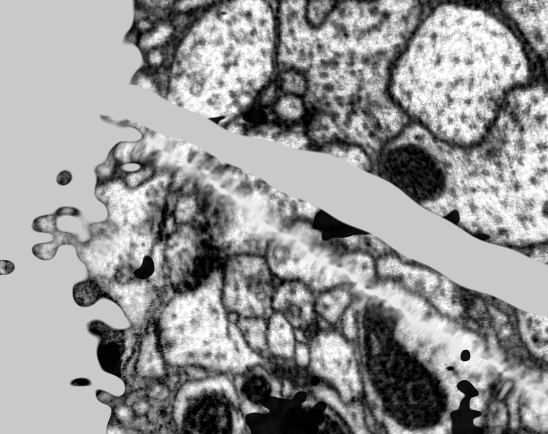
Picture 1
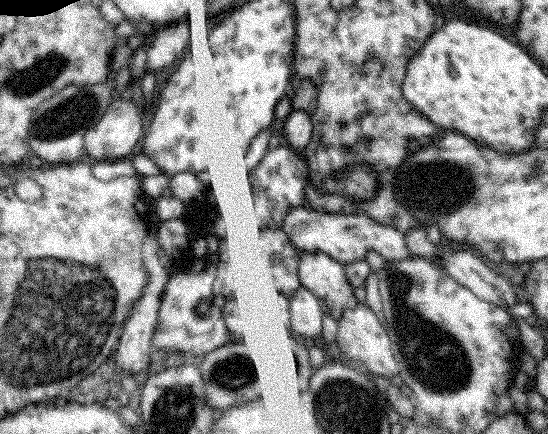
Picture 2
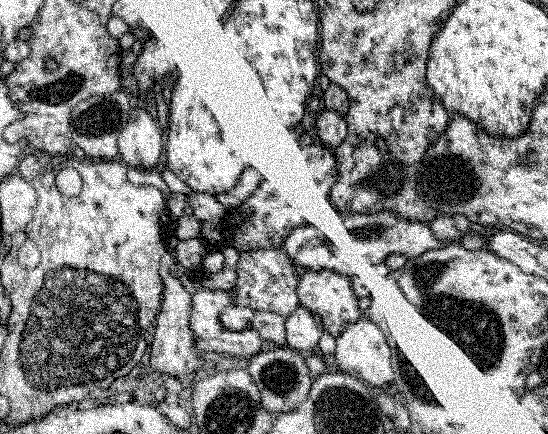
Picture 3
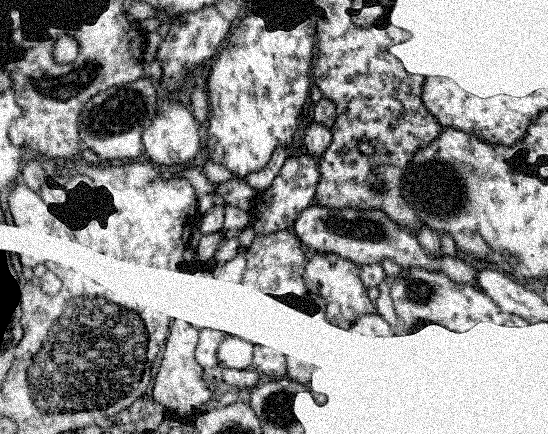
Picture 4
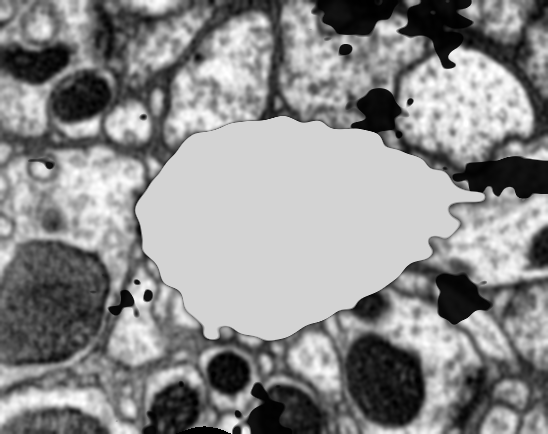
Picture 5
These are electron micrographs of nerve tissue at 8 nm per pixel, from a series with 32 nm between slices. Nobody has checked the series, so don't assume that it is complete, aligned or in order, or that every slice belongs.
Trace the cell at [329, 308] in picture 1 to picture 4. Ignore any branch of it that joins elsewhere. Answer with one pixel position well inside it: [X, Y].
[372, 275]

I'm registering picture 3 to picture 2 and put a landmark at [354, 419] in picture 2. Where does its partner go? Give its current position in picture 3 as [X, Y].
[351, 426]

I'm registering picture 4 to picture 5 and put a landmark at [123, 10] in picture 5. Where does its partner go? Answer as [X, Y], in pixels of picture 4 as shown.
[152, 10]

